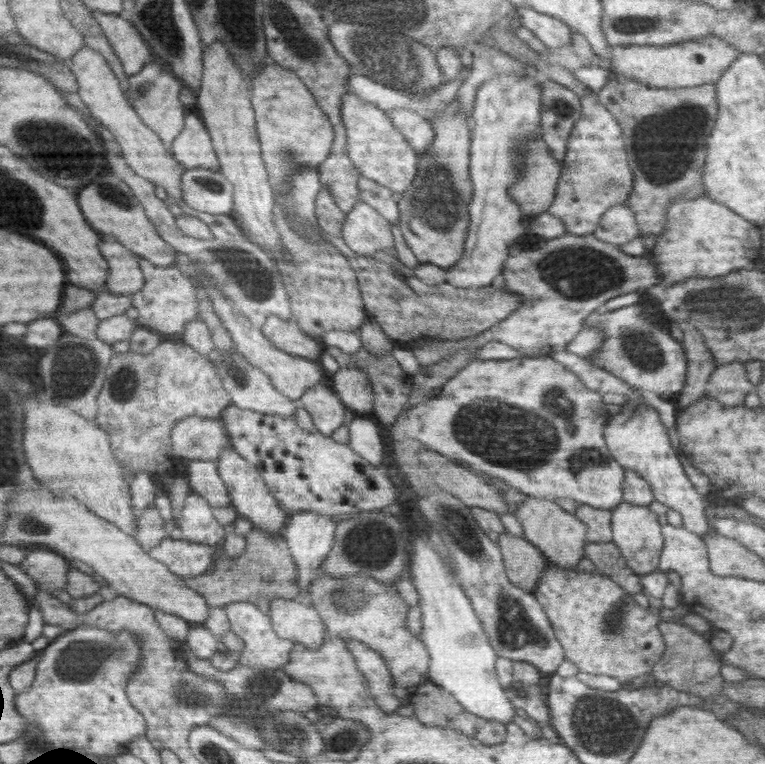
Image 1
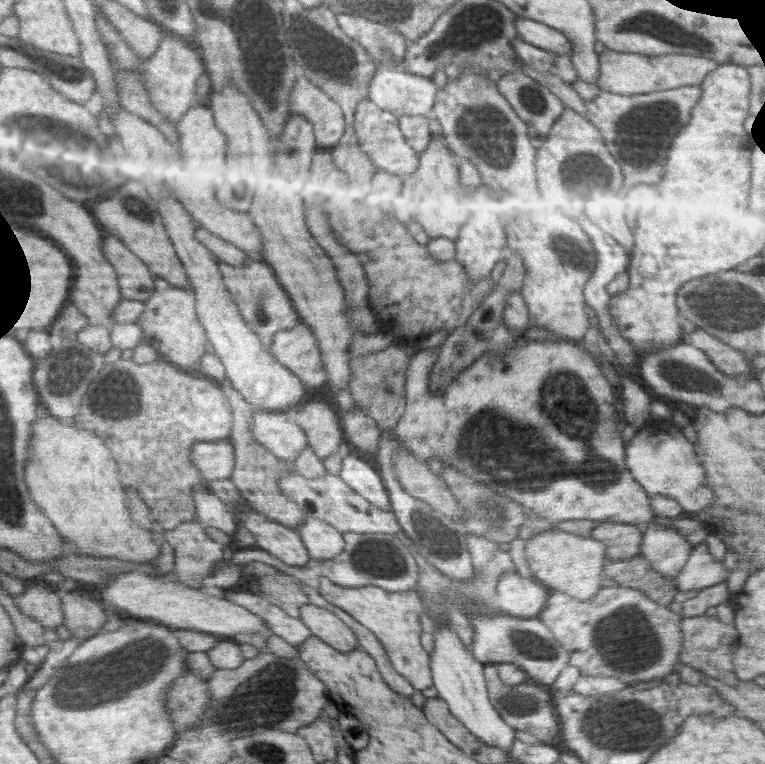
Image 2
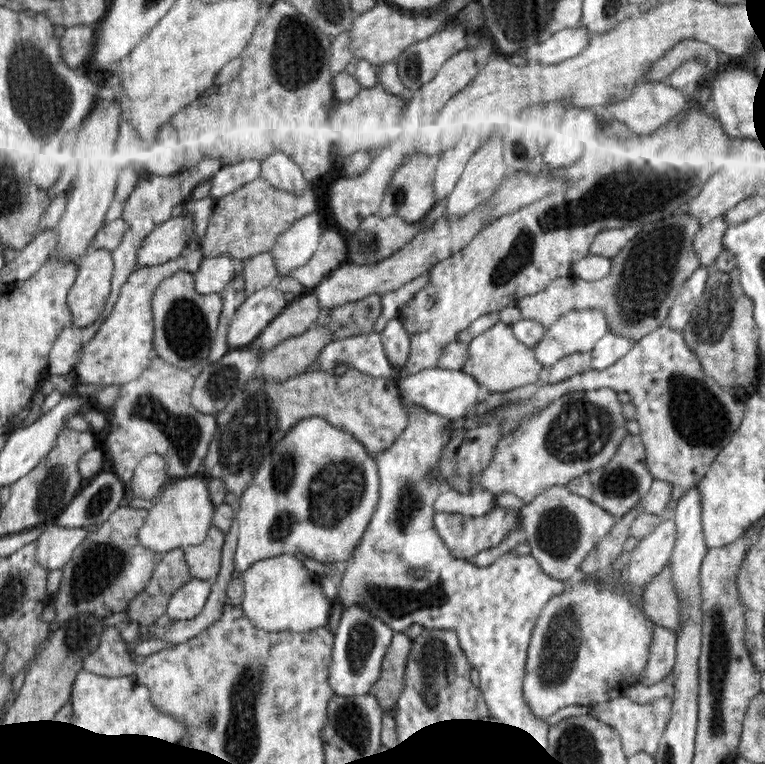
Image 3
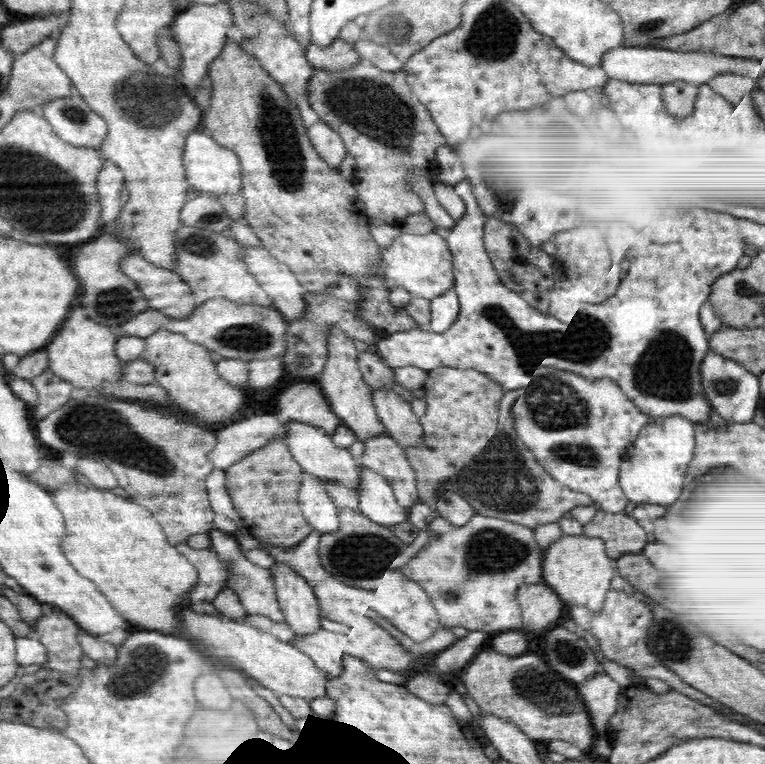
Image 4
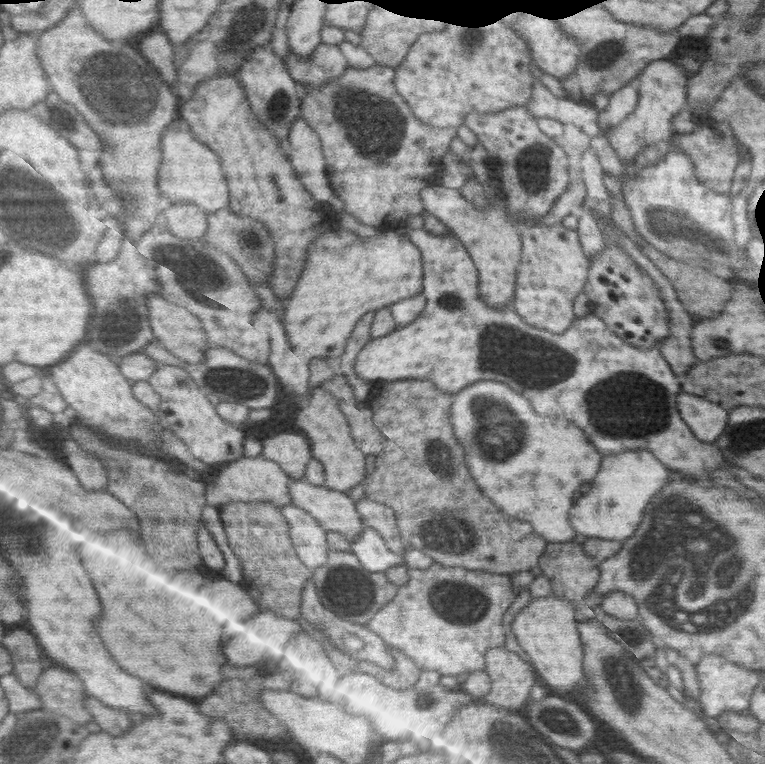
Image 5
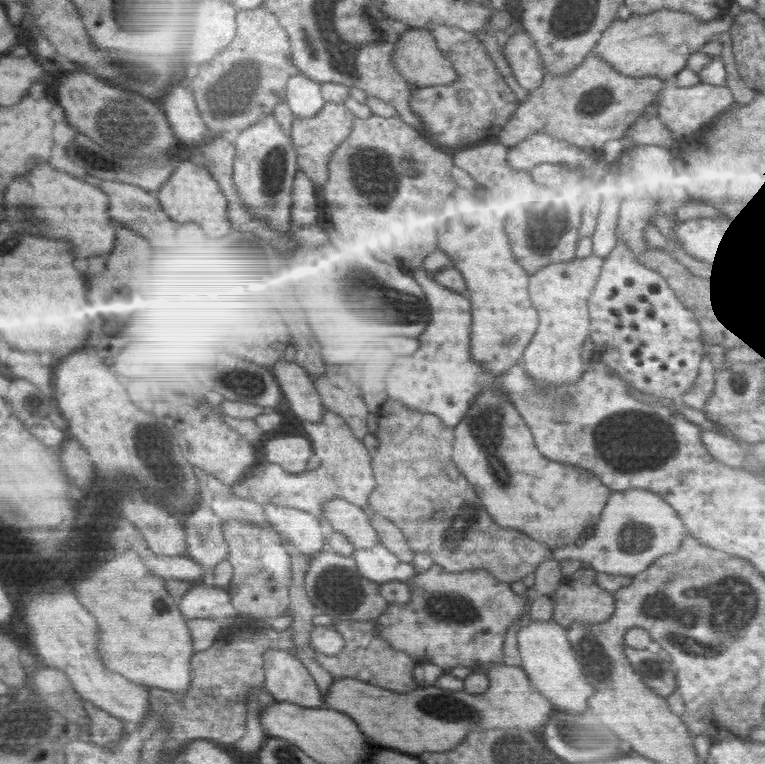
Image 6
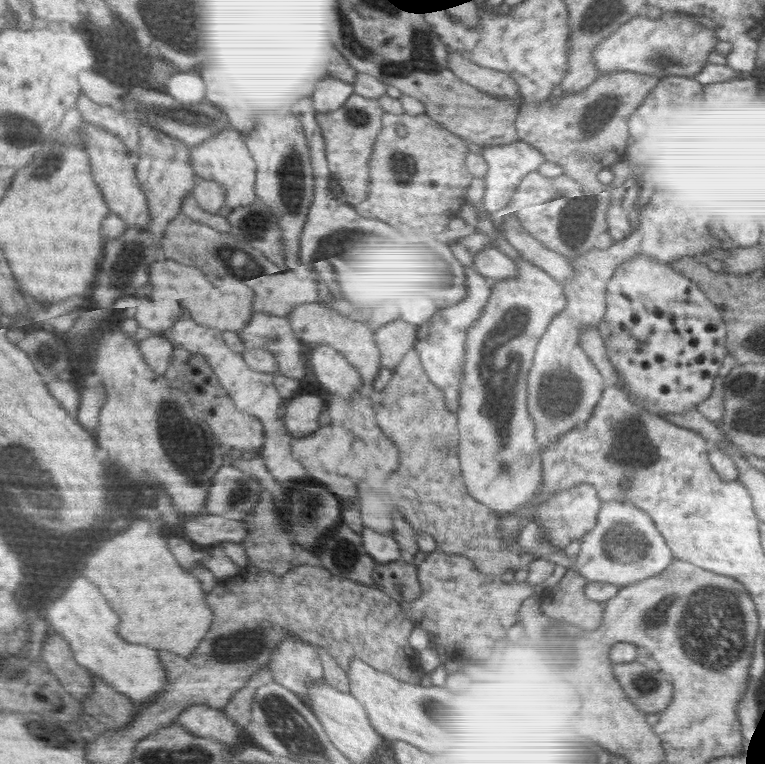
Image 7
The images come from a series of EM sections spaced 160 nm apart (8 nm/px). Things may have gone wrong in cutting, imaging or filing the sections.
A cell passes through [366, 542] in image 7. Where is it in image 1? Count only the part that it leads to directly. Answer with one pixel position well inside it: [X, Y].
[365, 436]

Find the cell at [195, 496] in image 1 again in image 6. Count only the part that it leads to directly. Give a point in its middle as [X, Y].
[216, 604]

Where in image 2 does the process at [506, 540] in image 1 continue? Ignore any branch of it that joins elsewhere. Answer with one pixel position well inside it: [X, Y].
[522, 597]

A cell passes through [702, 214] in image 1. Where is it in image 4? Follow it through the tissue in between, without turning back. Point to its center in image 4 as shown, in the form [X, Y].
[649, 337]

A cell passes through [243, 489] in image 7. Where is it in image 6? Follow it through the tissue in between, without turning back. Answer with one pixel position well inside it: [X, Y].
[207, 546]

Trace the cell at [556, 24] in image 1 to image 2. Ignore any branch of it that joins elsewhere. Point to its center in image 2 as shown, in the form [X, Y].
[537, 33]

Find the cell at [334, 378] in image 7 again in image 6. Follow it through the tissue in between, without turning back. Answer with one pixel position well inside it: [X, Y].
[305, 400]

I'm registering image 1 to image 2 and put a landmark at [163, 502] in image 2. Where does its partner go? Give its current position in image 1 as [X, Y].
[169, 487]

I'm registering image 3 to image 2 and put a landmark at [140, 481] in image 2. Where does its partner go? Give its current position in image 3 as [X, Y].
[225, 86]

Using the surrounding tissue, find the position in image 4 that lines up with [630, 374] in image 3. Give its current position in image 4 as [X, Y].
[448, 112]

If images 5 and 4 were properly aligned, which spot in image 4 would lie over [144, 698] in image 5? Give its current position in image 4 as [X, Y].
[141, 649]

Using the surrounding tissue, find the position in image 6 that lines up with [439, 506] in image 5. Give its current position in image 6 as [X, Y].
[436, 514]

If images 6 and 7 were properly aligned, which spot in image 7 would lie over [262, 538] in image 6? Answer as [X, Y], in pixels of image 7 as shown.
[264, 495]

